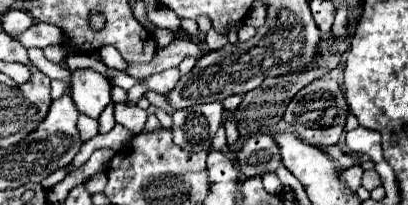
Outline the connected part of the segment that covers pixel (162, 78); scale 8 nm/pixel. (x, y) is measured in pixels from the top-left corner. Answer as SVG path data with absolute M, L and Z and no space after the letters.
M166 69L162 73L156 73L156 75L150 75L150 77L142 79L140 83L150 91L156 91L160 95L168 95L170 89L174 89L174 85L178 83L178 79L180 79L178 69Z

